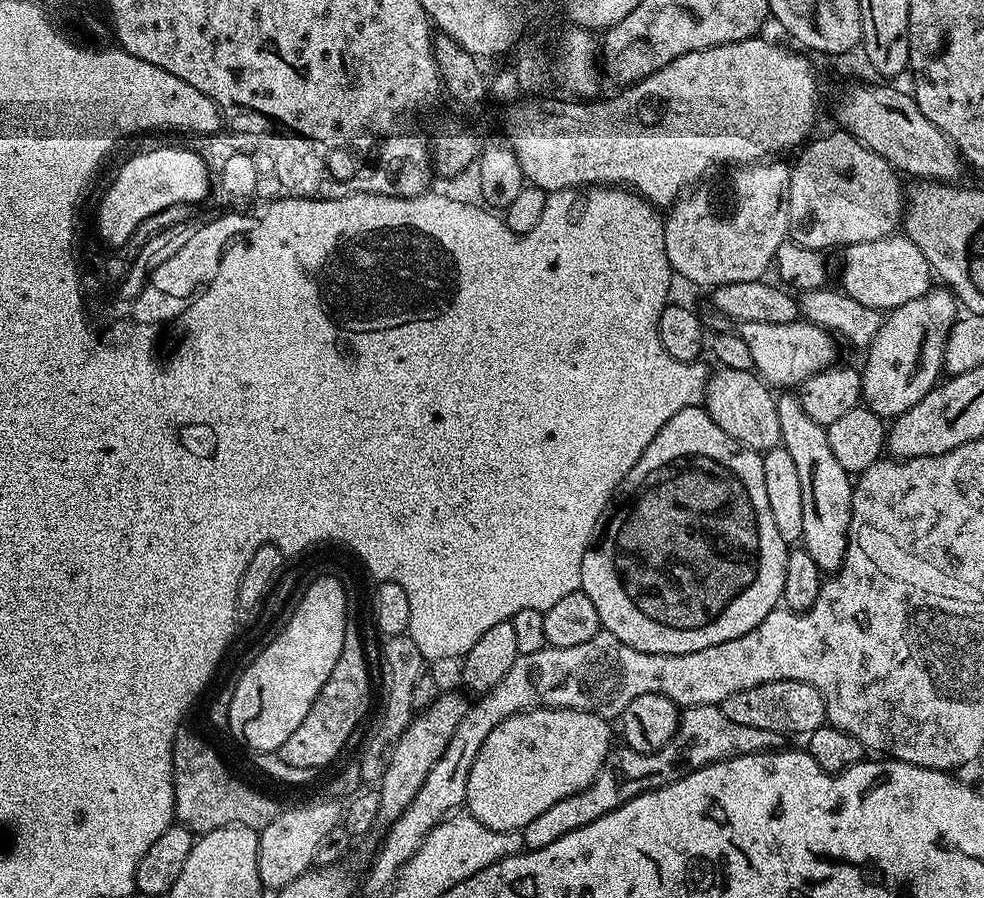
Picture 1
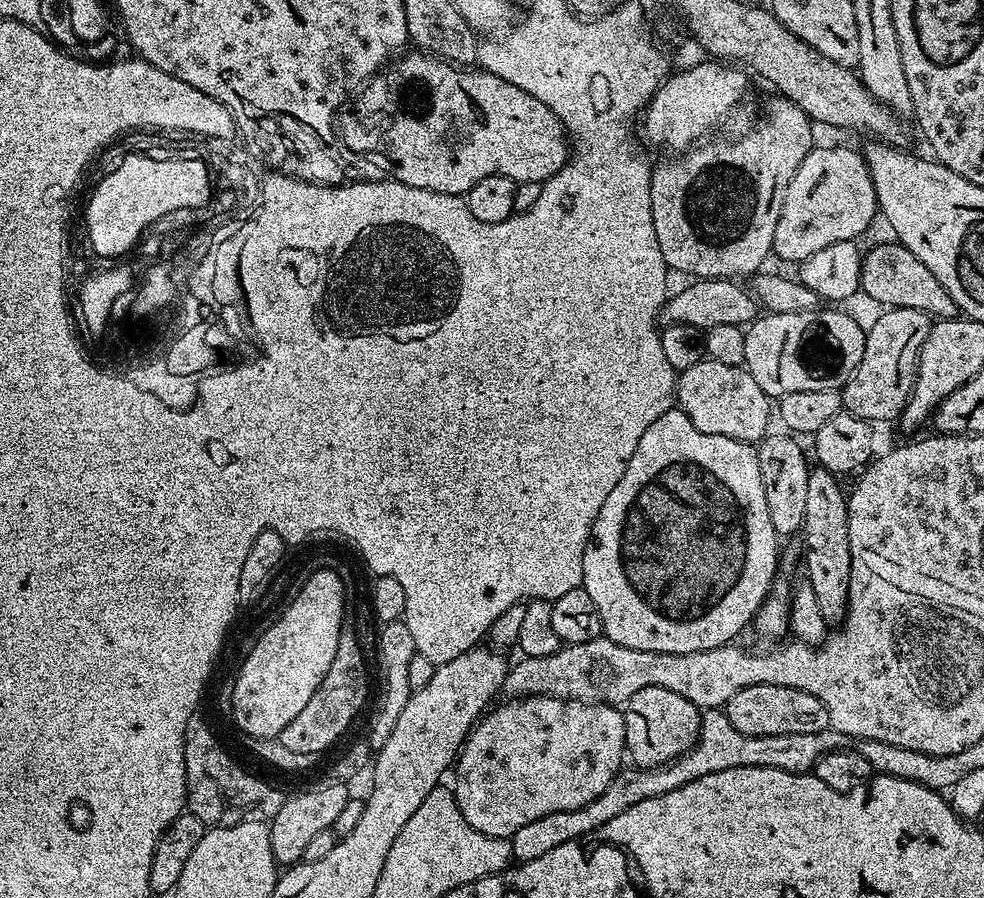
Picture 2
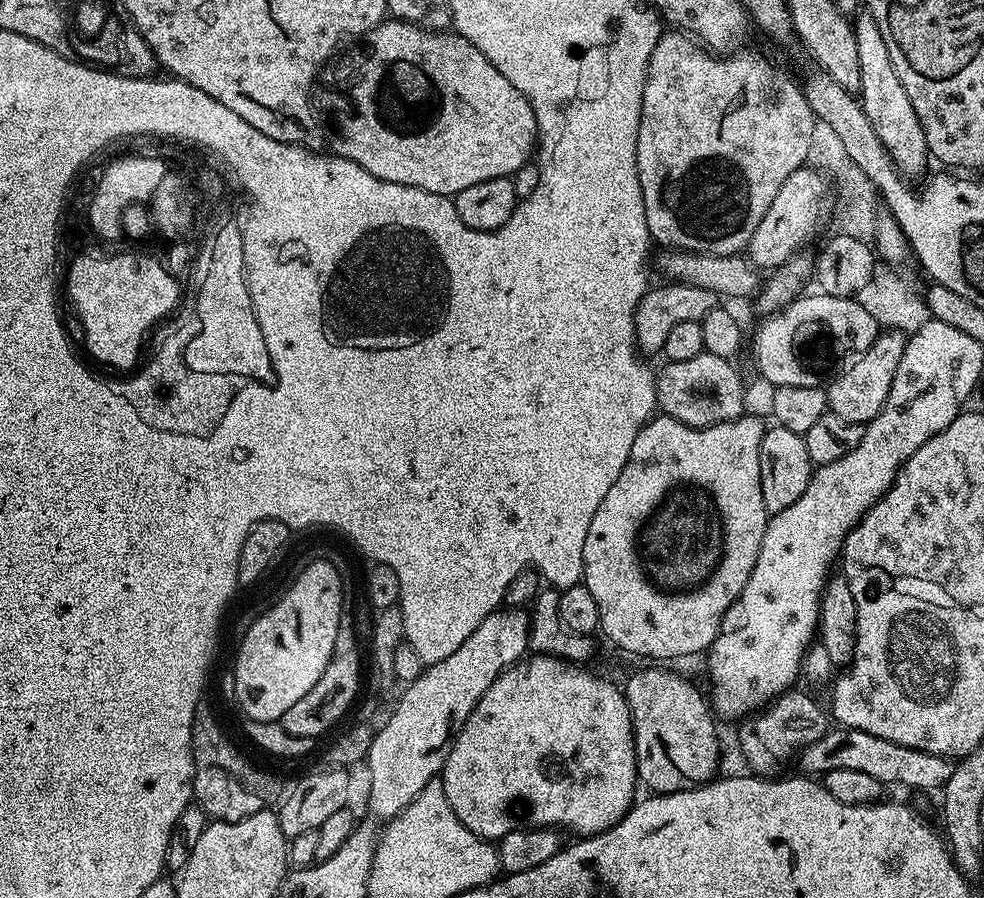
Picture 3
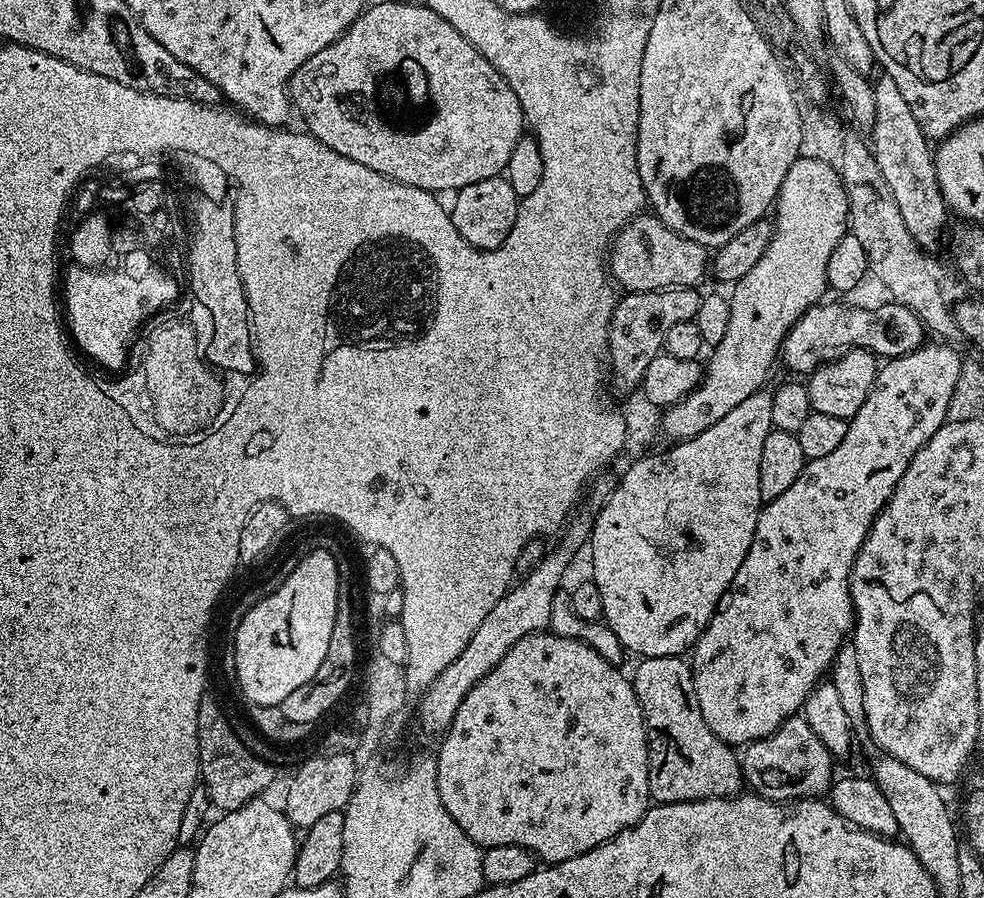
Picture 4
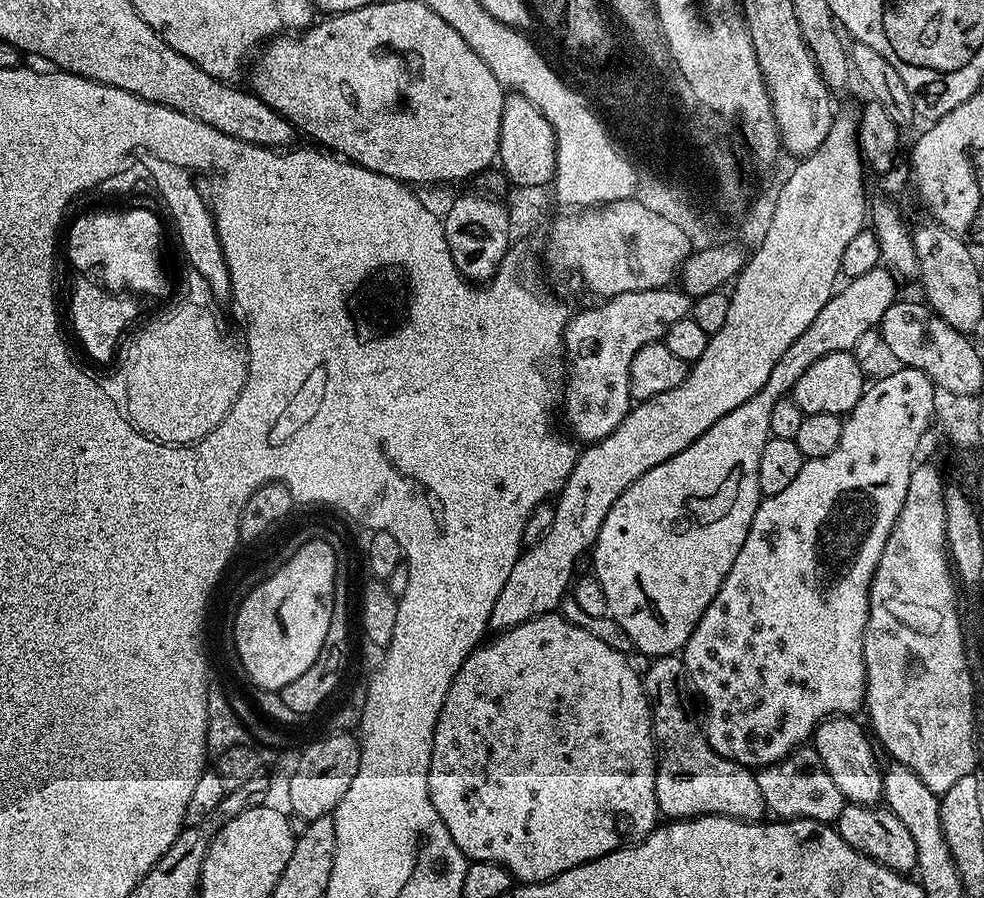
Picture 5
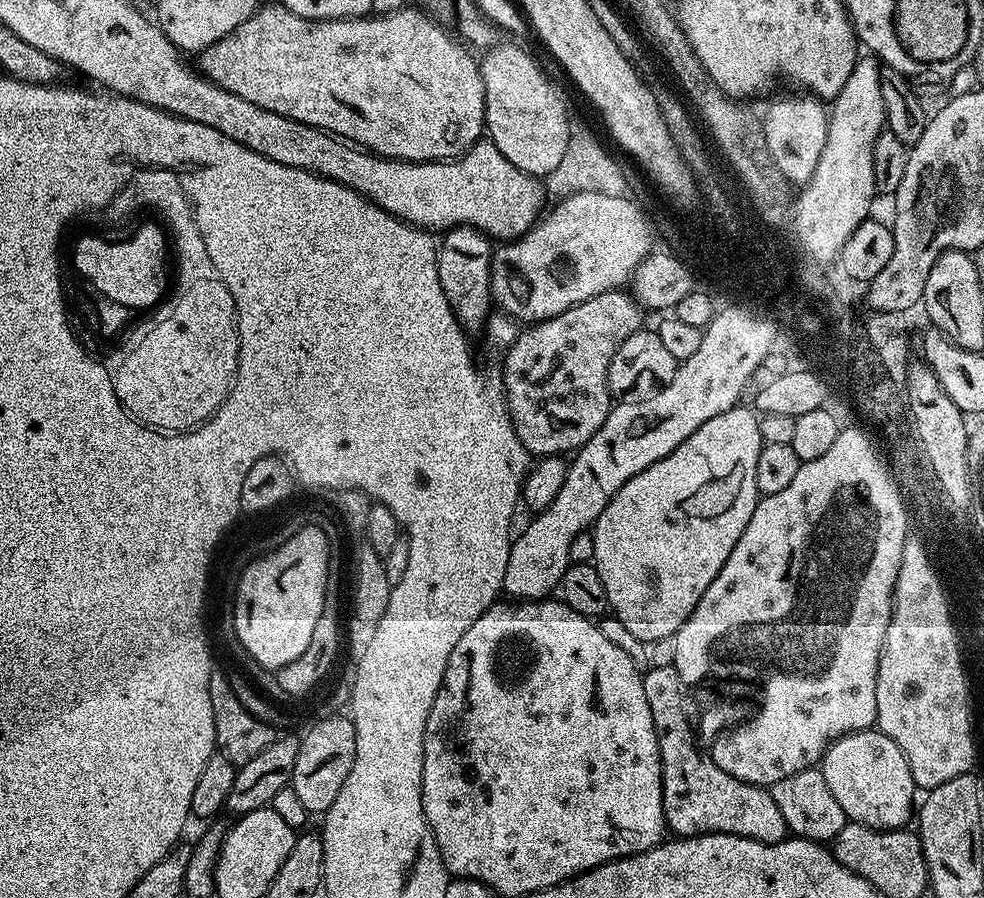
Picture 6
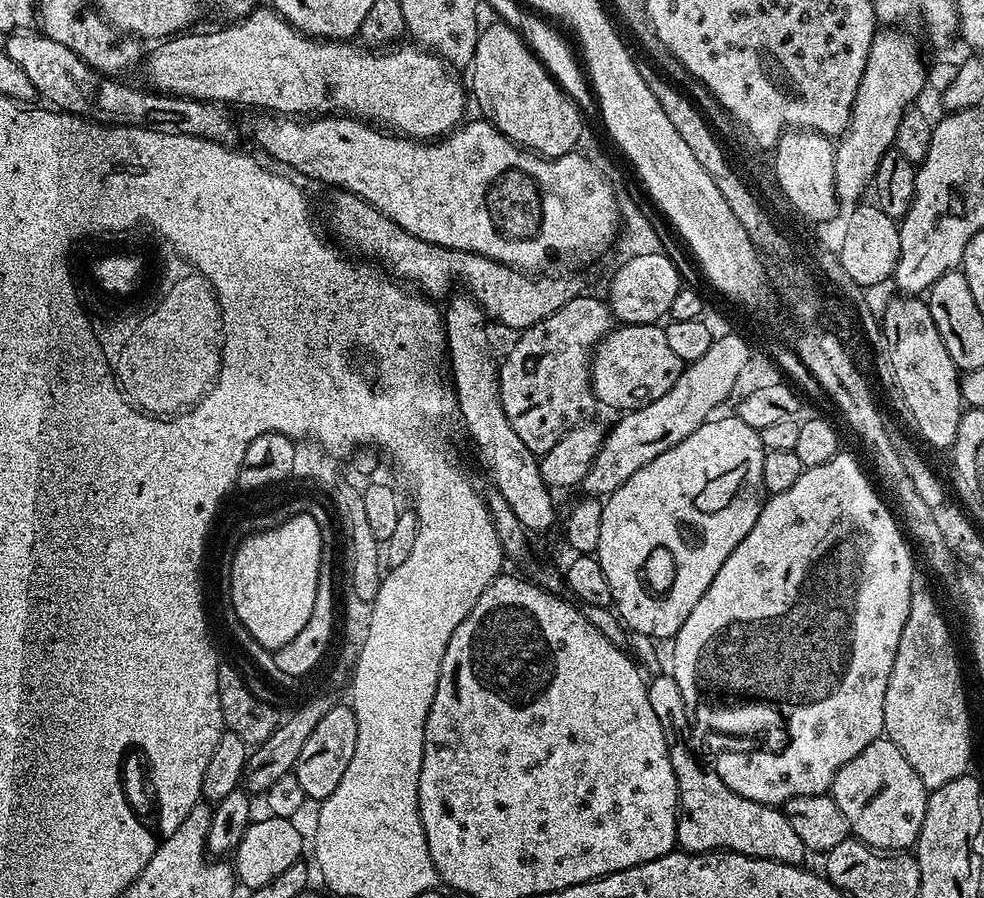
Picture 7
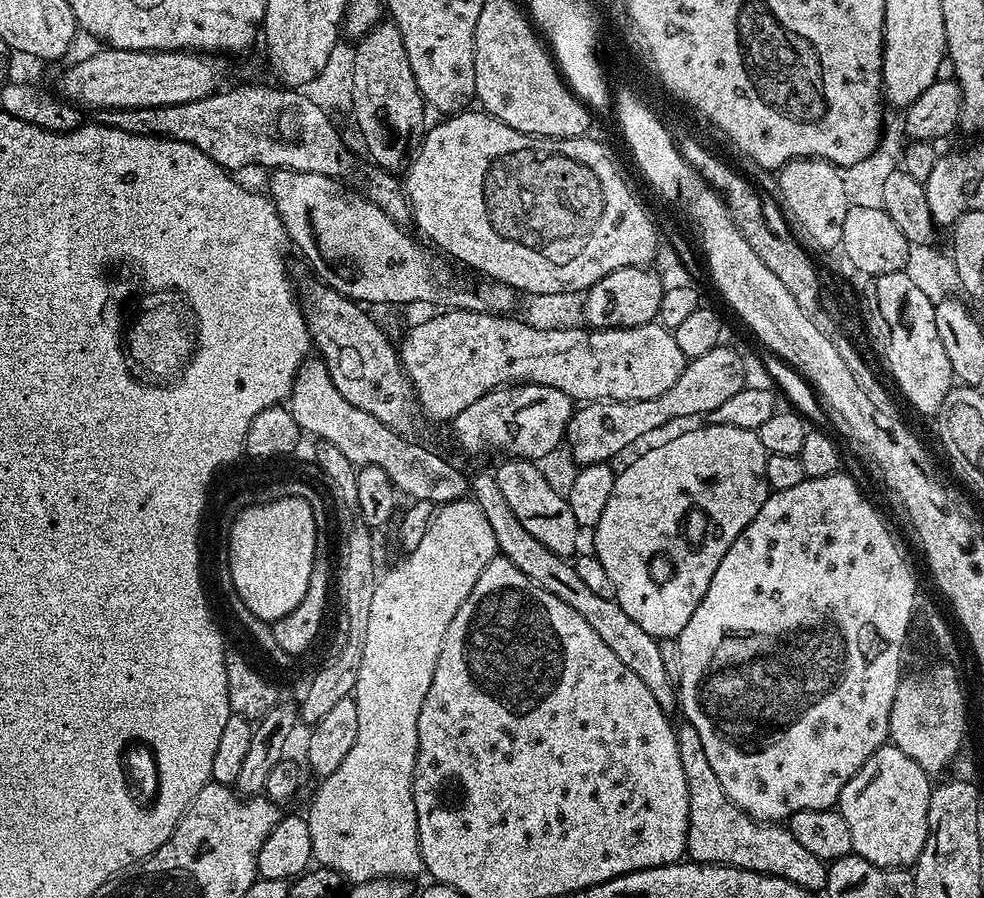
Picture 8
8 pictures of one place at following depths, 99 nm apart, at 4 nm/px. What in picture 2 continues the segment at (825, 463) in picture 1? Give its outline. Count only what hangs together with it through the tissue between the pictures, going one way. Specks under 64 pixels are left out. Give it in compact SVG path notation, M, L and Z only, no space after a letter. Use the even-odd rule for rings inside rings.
M821 466L808 473L806 482L806 514L804 515L804 564L808 567L806 583L818 594L818 610L830 626L843 621L848 613L850 594L850 538L848 537L848 501L835 475Z

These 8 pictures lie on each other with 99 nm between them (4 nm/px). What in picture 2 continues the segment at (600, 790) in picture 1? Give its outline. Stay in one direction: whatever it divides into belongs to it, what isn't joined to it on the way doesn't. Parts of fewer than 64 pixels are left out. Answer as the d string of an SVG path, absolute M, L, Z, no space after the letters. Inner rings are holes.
M718 708L707 709L700 718L700 737L696 739L696 744L689 752L682 754L677 760L671 760L669 764L660 765L659 768L621 767L616 777L610 782L610 786L594 802L578 810L562 810L554 814L546 814L546 818L534 818L534 822L526 822L522 830L518 830L510 837L513 861L523 862L542 858L542 854L554 850L554 846L562 846L562 842L584 838L586 834L598 830L606 822L610 822L610 818L622 814L622 810L630 810L630 806L646 798L658 798L662 794L670 794L670 790L678 790L706 774L746 766L811 773L816 763L827 752L839 752L847 749L849 744L849 736L835 732L831 726L824 732L814 734L747 736L742 734L742 730L734 730L734 722L730 722L727 711Z

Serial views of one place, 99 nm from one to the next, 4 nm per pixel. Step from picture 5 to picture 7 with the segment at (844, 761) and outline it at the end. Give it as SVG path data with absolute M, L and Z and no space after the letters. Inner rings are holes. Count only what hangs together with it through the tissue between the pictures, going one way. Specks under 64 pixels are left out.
M887 738L870 742L862 754L850 758L836 772L830 789L838 810L846 814L849 833L881 852L902 852L915 845L922 830L922 818L926 818L928 794L922 778L914 774L914 766L906 762L906 754Z

